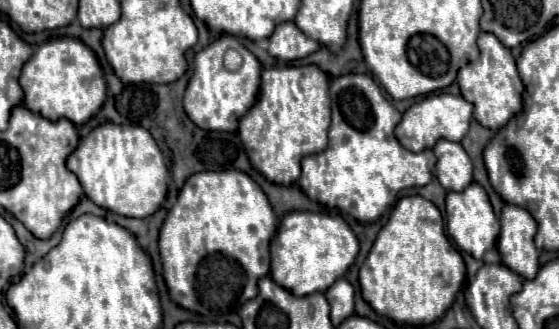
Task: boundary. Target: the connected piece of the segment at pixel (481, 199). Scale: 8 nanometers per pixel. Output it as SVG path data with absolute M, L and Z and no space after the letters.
M472 182L464 192L448 192L446 196L446 230L448 236L458 244L460 250L472 254L476 260L484 256L486 250L494 248L498 232L500 232L500 222L494 216L494 210L490 206L488 194L478 182Z

